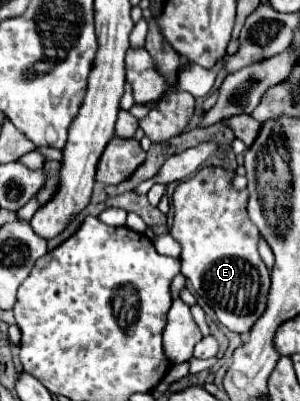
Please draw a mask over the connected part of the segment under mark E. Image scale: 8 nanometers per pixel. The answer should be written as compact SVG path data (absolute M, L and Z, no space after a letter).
M203 167L193 179L179 183L173 193L175 219L171 235L181 243L181 273L213 307L217 319L235 333L249 333L267 307L269 269L257 251L259 231L247 215L247 189L233 187L235 171Z

